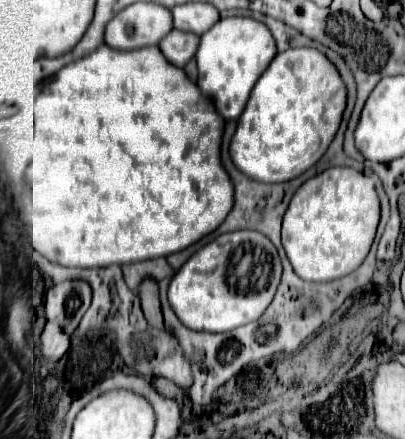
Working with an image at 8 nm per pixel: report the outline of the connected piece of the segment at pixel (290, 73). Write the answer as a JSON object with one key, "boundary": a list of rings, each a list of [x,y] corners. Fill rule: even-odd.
{"boundary":[[[290,48],[280,52],[256,82],[246,110],[238,120],[236,134],[230,142],[230,156],[238,170],[258,182],[288,182],[312,168],[334,140],[346,108],[346,84],[336,66],[316,48]]]}

